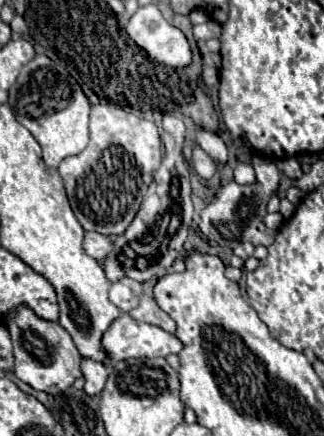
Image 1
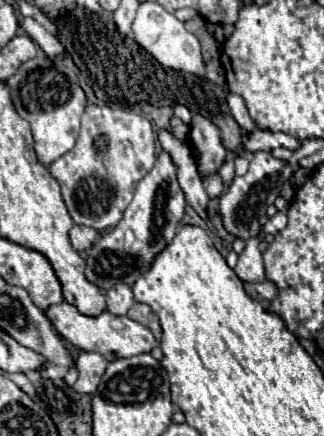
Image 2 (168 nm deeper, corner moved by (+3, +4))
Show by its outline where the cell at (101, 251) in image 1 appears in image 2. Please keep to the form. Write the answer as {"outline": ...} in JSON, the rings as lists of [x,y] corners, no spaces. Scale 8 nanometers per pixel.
{"outline":[[[74,225],[74,227],[70,229],[70,243],[72,243],[72,247],[74,247],[78,253],[88,251],[88,249],[92,247],[92,243],[96,241],[96,237],[98,237],[96,229],[86,227],[86,225]]]}

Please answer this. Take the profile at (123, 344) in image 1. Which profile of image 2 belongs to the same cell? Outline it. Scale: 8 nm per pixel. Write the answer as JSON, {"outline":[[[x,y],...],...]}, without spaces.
{"outline":[[[66,301],[50,305],[44,311],[44,315],[50,319],[52,327],[60,333],[60,337],[64,337],[68,343],[76,345],[82,351],[96,351],[106,361],[116,361],[122,357],[134,357],[140,353],[150,353],[150,349],[158,345],[156,339],[152,337],[152,333],[144,325],[132,321],[126,315],[112,315],[108,311],[102,311],[100,315],[90,317],[90,315],[82,315],[74,305],[70,305]]]}

